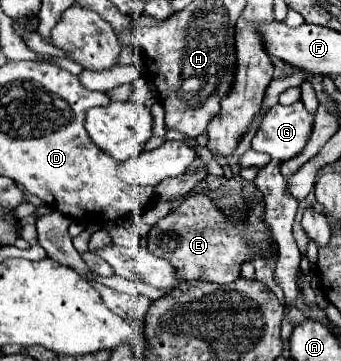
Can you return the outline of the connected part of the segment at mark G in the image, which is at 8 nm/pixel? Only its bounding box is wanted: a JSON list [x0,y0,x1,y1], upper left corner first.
[251,100,315,160]

